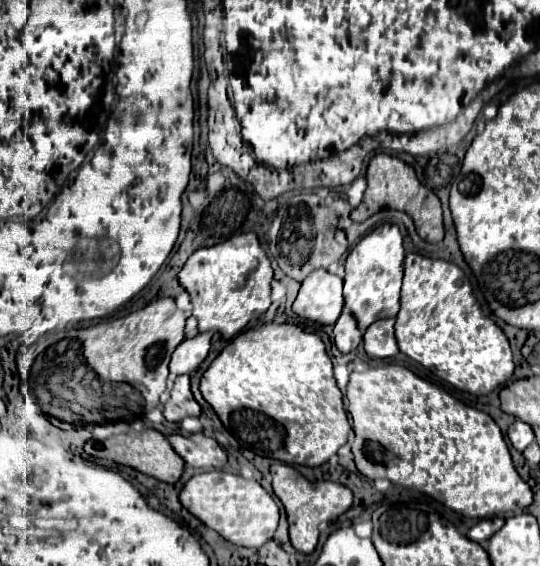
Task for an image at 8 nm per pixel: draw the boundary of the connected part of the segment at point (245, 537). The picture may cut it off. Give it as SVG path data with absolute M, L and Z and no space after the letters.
M224 470L192 476L180 492L180 504L202 524L216 530L224 540L244 548L260 548L278 528L278 506L272 496L256 480L246 480Z

